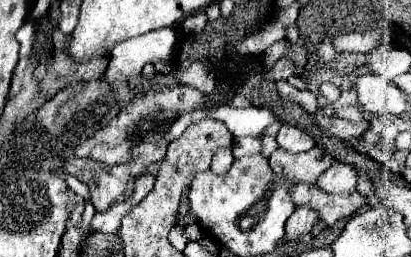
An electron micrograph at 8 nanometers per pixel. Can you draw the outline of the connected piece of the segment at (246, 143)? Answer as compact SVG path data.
M239 137L233 143L233 155L235 157L249 157L249 155L261 155L261 139L259 137Z

